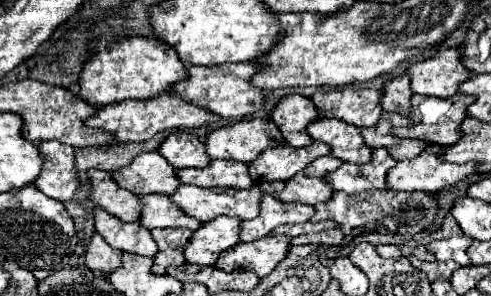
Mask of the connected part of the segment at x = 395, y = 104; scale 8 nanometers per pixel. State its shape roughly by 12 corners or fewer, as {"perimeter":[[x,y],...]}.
{"perimeter":[[409,77],[391,79],[385,85],[383,105],[389,113],[409,113]]}

